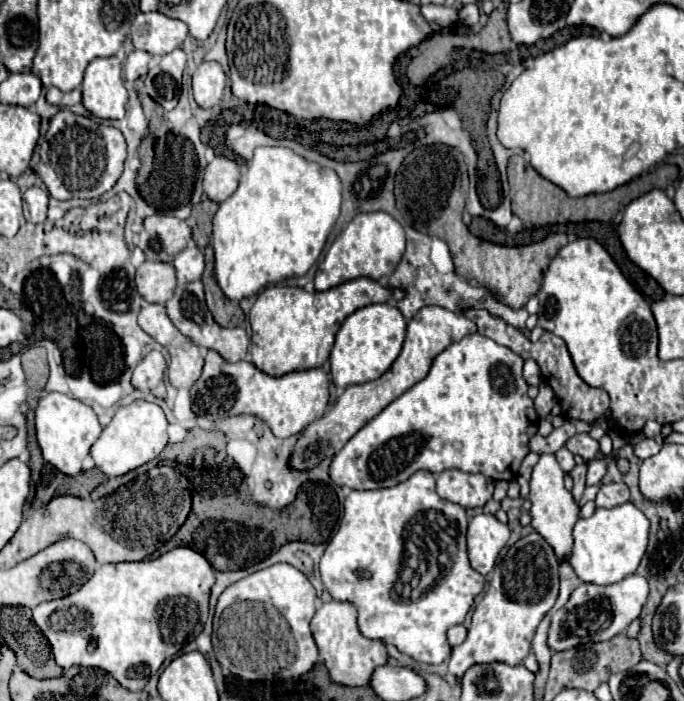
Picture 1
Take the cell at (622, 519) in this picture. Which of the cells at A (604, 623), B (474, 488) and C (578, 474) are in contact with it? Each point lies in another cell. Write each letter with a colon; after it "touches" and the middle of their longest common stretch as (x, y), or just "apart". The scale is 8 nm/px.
A: touches (609, 583)
B: apart
C: apart

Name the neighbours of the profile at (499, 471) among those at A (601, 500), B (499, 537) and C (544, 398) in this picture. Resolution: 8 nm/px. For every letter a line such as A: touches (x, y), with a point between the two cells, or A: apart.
A: apart
B: apart
C: touches (535, 408)

